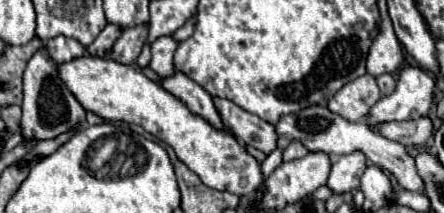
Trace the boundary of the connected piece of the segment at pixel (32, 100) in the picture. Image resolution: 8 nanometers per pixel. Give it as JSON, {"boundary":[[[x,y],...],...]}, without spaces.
{"boundary":[[[39,49],[31,59],[23,75],[23,137],[25,139],[51,139],[65,131],[69,131],[73,125],[85,121],[85,109],[79,105],[75,95],[67,89],[67,85],[59,77],[57,63],[47,53],[47,49]]]}

